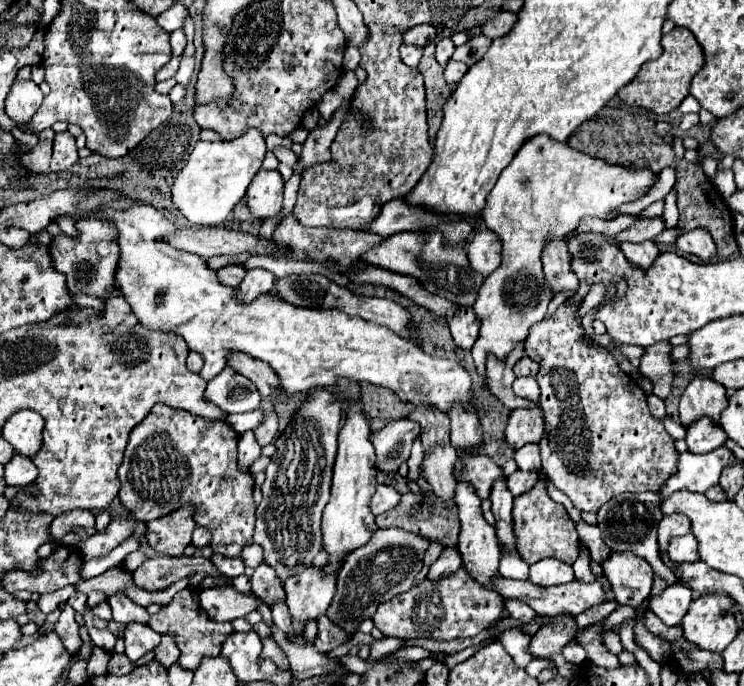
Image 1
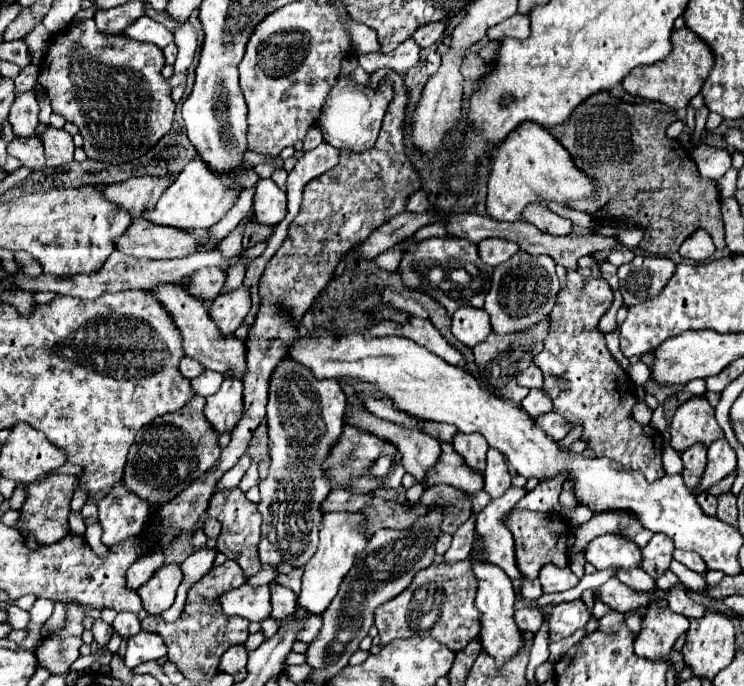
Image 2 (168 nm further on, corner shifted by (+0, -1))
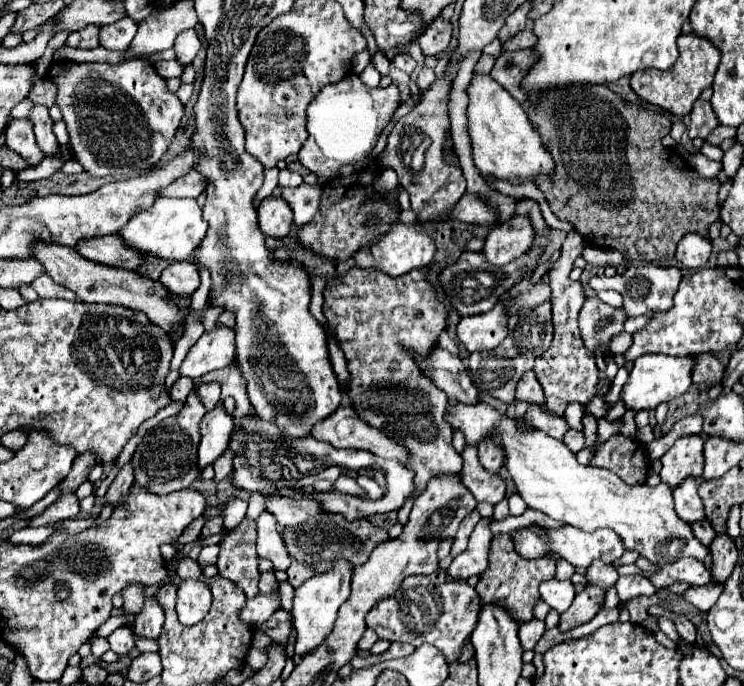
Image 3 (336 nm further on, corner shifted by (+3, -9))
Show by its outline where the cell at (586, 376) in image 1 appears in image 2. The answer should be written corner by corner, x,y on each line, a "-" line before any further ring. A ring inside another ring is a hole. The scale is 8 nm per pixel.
567,271
567,281
557,293
557,303
551,311
551,333
545,349
535,355
533,363
543,371
543,391
553,401
553,411
565,417
571,425
583,423
583,437
597,457
619,461
627,469
641,471
649,481
663,477
661,465
661,435
647,433
643,425
631,419
631,409
637,403
629,375
611,357
605,337
599,331
599,319
613,303
609,283
599,277
581,277
577,271

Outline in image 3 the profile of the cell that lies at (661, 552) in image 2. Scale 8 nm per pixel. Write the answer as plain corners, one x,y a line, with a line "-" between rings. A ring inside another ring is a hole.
630,575
630,577
620,577
618,583
616,583
616,591
618,591
618,597
620,601
628,601
628,599
634,599
638,595
654,595
656,593
656,587
652,585
652,581
644,575

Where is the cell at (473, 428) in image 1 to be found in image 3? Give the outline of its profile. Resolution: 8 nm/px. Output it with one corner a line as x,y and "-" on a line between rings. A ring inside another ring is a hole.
466,447
462,451
464,459
464,469
460,473
462,483
472,491
476,501
486,501
486,503
498,503
504,499
506,487
500,475
492,475
484,471
484,467
478,461
478,451
474,447

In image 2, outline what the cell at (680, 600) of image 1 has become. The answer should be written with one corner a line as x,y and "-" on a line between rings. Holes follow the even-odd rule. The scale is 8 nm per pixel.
621,569
615,573
615,577
629,585
631,589
639,589
639,591
647,591
647,589
655,589
655,581
651,581
651,577
647,577
647,573
643,573
643,569

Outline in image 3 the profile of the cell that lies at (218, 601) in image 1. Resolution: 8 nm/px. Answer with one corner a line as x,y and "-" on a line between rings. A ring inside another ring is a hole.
256,595
254,599
246,599
246,605
244,609
240,609
238,617
240,621
244,621
244,625
258,629
276,609
280,609
276,595

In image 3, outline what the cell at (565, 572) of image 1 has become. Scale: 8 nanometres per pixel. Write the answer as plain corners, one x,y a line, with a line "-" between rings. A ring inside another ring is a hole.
544,581
540,585
540,597
558,613
564,613
574,601
574,585
570,581

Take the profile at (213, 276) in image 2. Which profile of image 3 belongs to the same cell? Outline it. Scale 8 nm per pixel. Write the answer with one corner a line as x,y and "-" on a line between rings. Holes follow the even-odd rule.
180,261
180,263
172,263
168,265
162,275
160,275
160,283
178,297
192,297
194,291
200,285
200,275
194,263
190,261

